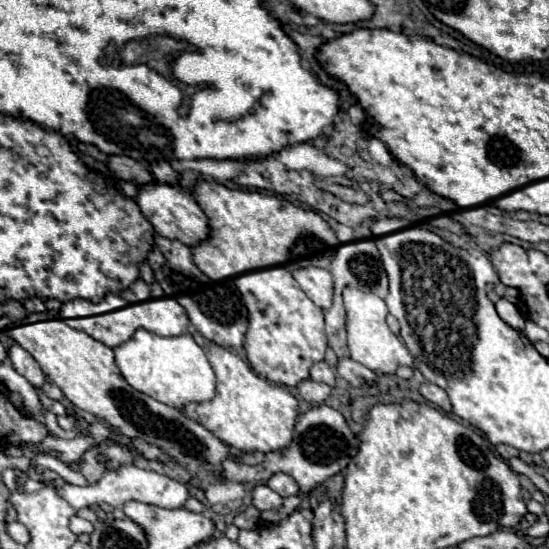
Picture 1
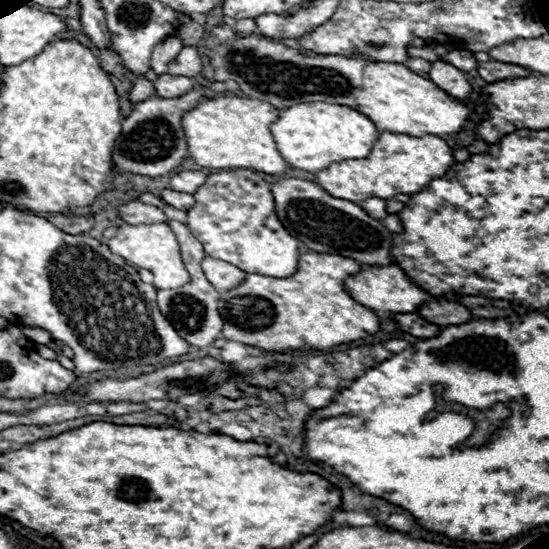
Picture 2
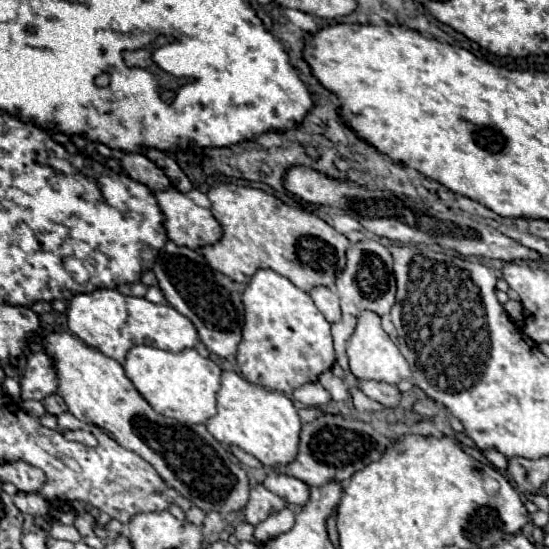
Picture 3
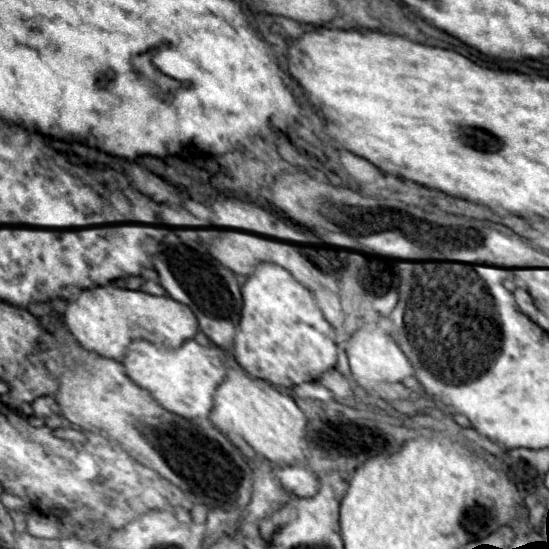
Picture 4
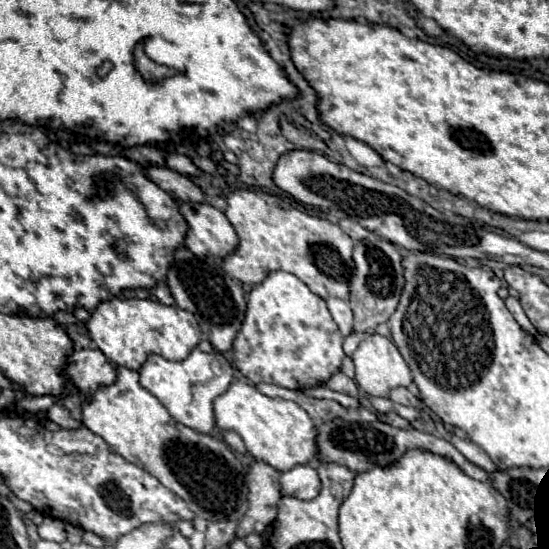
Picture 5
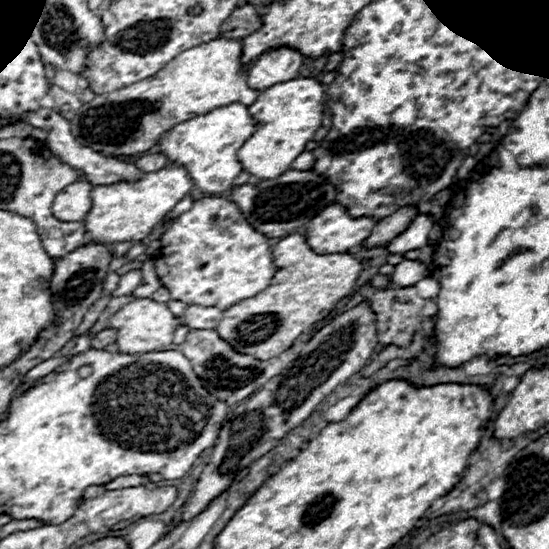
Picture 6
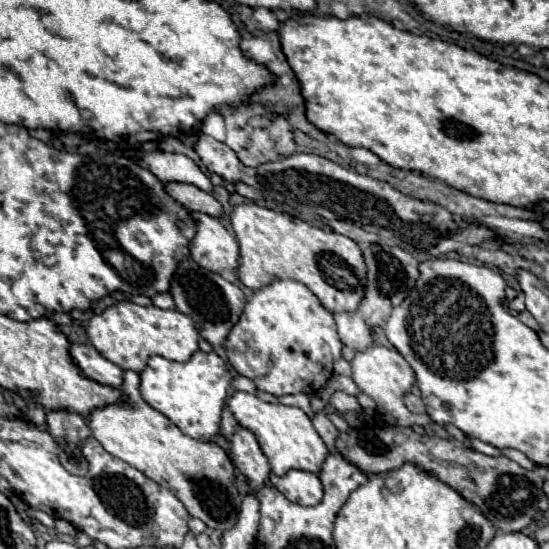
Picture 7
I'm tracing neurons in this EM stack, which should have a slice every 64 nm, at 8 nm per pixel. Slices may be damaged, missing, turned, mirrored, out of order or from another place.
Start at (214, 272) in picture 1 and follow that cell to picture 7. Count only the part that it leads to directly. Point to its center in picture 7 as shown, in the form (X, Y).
(272, 246)

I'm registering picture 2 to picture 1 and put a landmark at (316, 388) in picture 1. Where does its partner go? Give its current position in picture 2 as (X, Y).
(183, 183)

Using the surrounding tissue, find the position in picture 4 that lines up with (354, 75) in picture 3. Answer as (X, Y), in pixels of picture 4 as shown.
(342, 84)

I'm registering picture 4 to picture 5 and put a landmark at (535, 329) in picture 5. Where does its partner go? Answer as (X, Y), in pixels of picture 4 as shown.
(546, 321)

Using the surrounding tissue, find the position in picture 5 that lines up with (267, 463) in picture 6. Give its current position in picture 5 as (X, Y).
(444, 202)

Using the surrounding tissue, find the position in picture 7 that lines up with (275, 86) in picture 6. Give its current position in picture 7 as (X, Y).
(105, 356)

